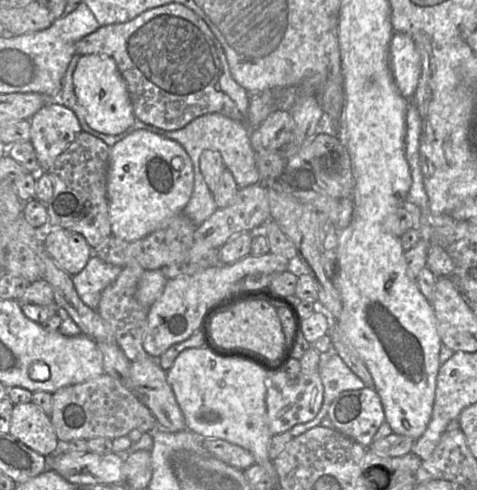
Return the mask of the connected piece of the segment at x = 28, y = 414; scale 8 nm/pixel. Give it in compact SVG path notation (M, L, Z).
M31 402L14 405L8 434L44 456L56 453L59 444L50 417Z

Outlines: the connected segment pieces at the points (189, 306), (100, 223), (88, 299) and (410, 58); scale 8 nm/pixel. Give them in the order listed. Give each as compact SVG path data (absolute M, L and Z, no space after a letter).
M273 253L248 255L231 264L219 264L192 275L167 280L156 301L148 308L144 350L152 357L160 357L171 346L204 329L210 309L232 292L269 287L279 274L295 270L294 261Z
M81 132L46 171L53 182L53 195L45 204L48 222L81 234L92 249L112 236L107 197L109 157L110 147L105 142Z
M92 255L86 266L79 273L72 275L74 287L81 300L96 310L102 291L116 280L121 269Z
M394 33L390 42L389 62L398 89L406 99L411 98L419 82L421 61L414 41L407 34Z

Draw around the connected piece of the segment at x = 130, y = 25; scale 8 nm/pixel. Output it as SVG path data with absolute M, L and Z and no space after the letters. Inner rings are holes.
M170 3L149 9L131 21L108 26L100 26L96 31L83 37L75 43L75 56L99 54L113 59L121 73L130 95L133 112L136 120L145 124L166 130L175 131L182 129L194 119L210 113L219 113L231 119L241 121L246 125L247 113L251 101L251 94L241 87L232 77L223 47L217 40L207 23L191 9L179 3Z

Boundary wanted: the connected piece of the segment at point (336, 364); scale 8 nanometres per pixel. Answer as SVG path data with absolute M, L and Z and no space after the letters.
M334 351L321 354L317 372L324 387L322 407L313 420L293 426L288 431L292 437L299 436L313 427L320 426L320 422L327 418L331 402L339 393L349 390L360 390L366 387L365 383L348 368Z

